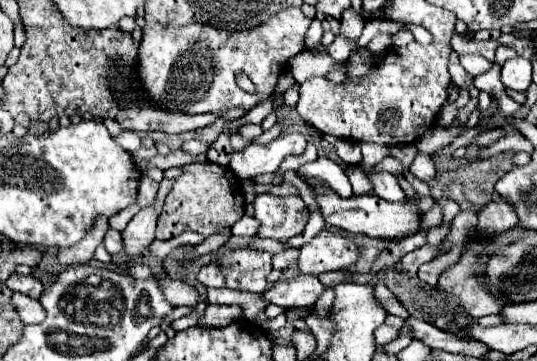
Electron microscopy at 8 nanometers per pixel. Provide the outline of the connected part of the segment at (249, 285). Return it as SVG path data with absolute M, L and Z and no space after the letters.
M218 251L218 263L226 275L226 287L236 291L264 293L272 287L268 275L272 271L272 255L262 251Z

